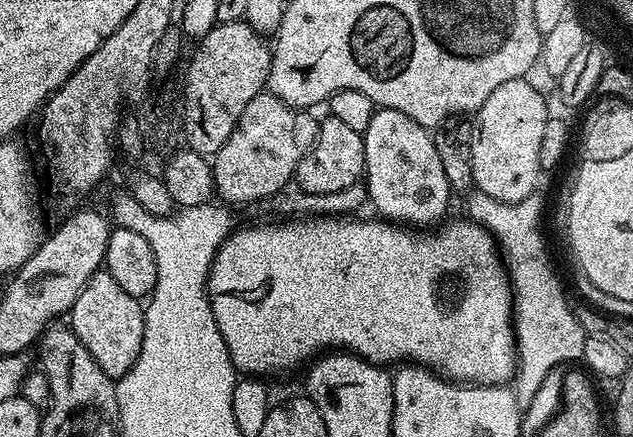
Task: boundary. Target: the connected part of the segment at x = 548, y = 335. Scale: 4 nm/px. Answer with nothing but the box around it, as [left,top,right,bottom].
[464,187,587,414]

